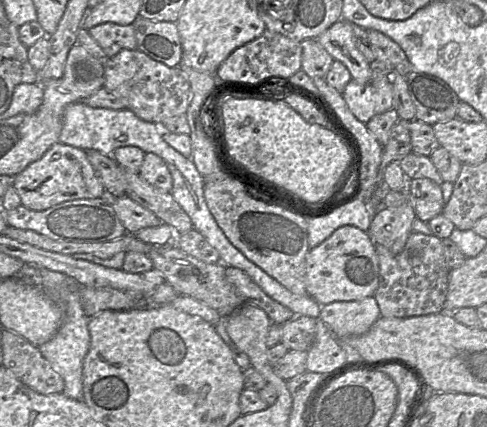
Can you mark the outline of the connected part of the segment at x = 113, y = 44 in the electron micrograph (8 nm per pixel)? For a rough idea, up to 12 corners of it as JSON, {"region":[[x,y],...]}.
{"region":[[107,22],[88,31],[109,58],[137,50],[132,24]]}

